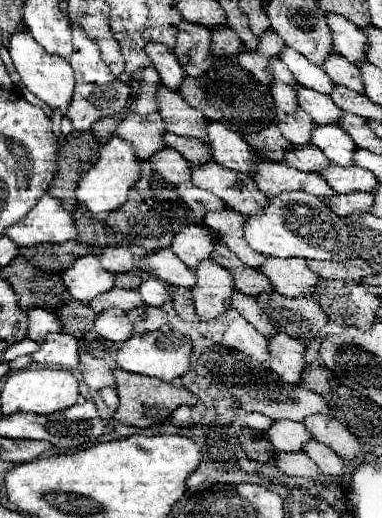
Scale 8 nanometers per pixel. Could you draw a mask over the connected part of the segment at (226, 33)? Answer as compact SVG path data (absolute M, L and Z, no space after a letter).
M226 26L218 32L212 30L212 52L222 56L236 56L238 52L246 52L246 46L238 38L238 34L234 34L234 30Z

